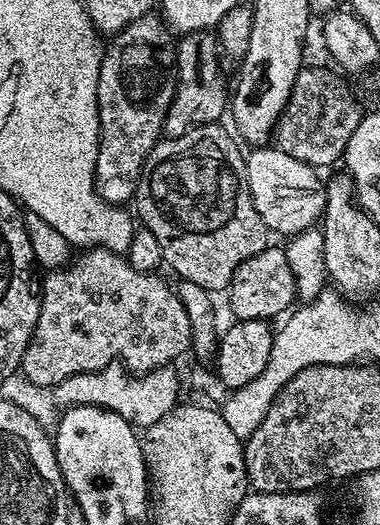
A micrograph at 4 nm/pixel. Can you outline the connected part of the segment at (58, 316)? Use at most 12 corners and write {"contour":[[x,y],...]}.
{"contour":[[87,248],[40,281],[21,376],[53,387],[190,349],[157,272]]}

